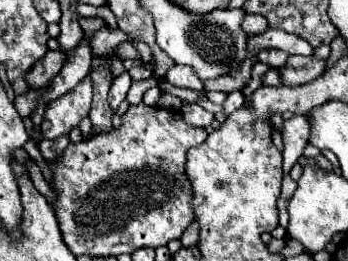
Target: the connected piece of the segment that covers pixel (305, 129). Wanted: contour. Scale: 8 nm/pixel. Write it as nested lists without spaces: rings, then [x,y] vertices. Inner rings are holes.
[[[307,113],[303,115],[293,115],[283,123],[281,135],[283,135],[283,171],[289,173],[291,167],[297,163],[297,159],[303,155],[303,149],[307,145],[311,131],[311,119]]]

